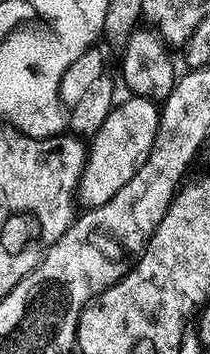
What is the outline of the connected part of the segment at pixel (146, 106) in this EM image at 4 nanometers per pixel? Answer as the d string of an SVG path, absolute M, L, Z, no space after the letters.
M136 96L127 98L126 102L118 101L113 106L110 114L103 121L103 126L99 128L97 134L88 143L85 167L79 183L79 202L81 196L82 207L92 208L107 204L107 200L111 200L111 196L115 196L115 192L119 192L119 188L123 188L123 184L127 184L127 180L131 180L131 176L135 176L135 172L139 172L139 168L145 163L151 152L158 126L158 107L147 98Z

